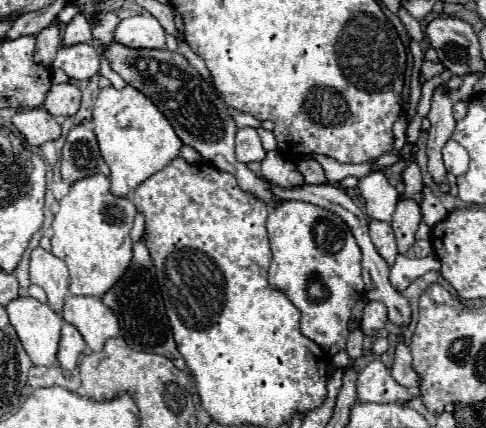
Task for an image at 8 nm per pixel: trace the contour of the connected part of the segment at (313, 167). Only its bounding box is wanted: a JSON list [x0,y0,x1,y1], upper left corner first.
[296,158,328,184]

